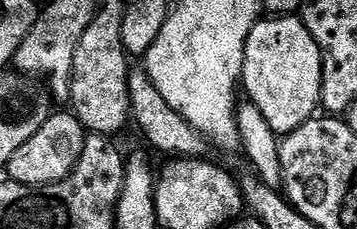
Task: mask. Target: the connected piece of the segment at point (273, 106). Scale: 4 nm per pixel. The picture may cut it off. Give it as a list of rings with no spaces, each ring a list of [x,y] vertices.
[[[267,16],[255,23],[243,53],[241,90],[261,108],[261,116],[265,116],[275,134],[291,134],[316,117],[321,106],[322,83],[323,53],[302,17]]]

